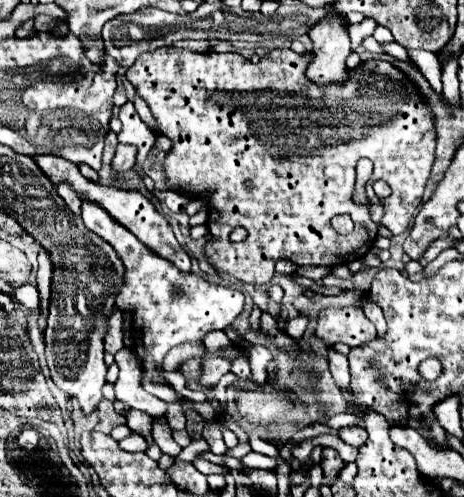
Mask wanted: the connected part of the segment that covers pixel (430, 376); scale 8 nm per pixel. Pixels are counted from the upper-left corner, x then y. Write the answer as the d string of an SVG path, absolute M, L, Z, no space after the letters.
M427 358L425 362L421 362L419 372L425 380L435 380L441 374L441 364L439 364L437 358Z

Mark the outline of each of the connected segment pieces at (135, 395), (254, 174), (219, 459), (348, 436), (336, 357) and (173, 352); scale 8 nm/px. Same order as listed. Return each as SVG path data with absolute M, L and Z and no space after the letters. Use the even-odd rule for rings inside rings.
M121 348L115 354L115 364L119 366L119 378L115 382L117 400L129 404L131 408L147 412L153 418L163 418L167 412L167 404L159 400L157 396L143 390L141 386L143 368L139 364L139 358L135 356L135 350Z
M159 48L155 52L147 52L141 54L137 58L137 64L133 64L131 68L125 70L127 80L135 86L137 94L147 102L147 106L151 108L155 120L157 120L157 132L165 134L167 138L171 138L173 148L165 158L165 172L169 178L169 186L171 190L185 194L189 198L201 198L207 192L211 194L211 202L209 202L209 220L207 220L207 228L213 240L207 242L205 246L205 256L215 264L215 268L219 268L221 272L231 274L233 278L241 280L241 282L249 282L249 284L267 284L273 274L275 274L275 262L285 258L291 260L297 266L335 266L341 264L341 260L353 262L353 260L361 260L369 248L373 246L373 240L377 236L377 224L369 218L369 208L355 204L351 200L353 194L353 186L355 186L355 164L359 158L369 158L373 162L373 176L369 178L365 190L367 190L367 198L371 204L381 204L385 208L385 216L383 216L383 226L389 228L393 234L401 234L411 226L411 218L415 216L417 206L421 204L421 196L425 190L425 182L431 174L431 164L435 158L435 128L431 124L431 114L429 114L429 106L423 102L423 98L419 96L417 88L407 80L407 76L403 72L399 72L395 66L391 66L389 62L365 62L361 68L351 70L349 72L349 80L347 84L341 88L337 86L315 86L313 82L309 82L305 78L305 70L307 64L311 62L311 54L295 54L291 50L273 50L269 56L261 58L257 64L249 62L247 58L243 58L241 54L197 54L191 50L183 50L183 48ZM375 180L385 180L391 186L391 194L381 200L377 198L377 194L373 192L373 182ZM333 214L349 214L353 218L355 230L347 236L341 236L333 230L331 226L331 218ZM233 228L245 228L247 230L247 238L239 244L233 244L229 240L229 234L233 232Z
M203 452L199 454L199 458L205 458L205 460L211 460L213 464L223 463L231 470L243 470L243 465L239 462L239 459L226 456L226 455L215 455L211 452Z
M355 426L355 428L341 428L339 438L341 438L343 442L347 442L349 446L359 448L359 446L363 446L363 442L367 440L367 430L363 430L363 428L359 428L359 426Z
M327 348L327 358L329 358L329 370L337 386L348 391L350 382L350 372L347 356L339 354L335 348Z
M196 341L185 342L173 347L167 353L162 366L165 371L174 371L183 360L187 358L201 357L203 354L203 343Z

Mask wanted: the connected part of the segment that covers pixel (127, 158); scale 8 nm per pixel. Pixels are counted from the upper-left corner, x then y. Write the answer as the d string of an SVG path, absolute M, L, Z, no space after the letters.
M119 144L117 146L117 152L113 156L113 172L121 172L121 170L131 170L135 166L135 158L137 158L137 148L135 146L125 146L125 144Z

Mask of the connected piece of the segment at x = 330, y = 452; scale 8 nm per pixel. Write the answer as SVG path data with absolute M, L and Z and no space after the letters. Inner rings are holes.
M323 448L323 458L321 458L321 468L323 474L329 478L335 478L339 474L339 470L343 468L343 460L339 458L339 454L333 448Z

